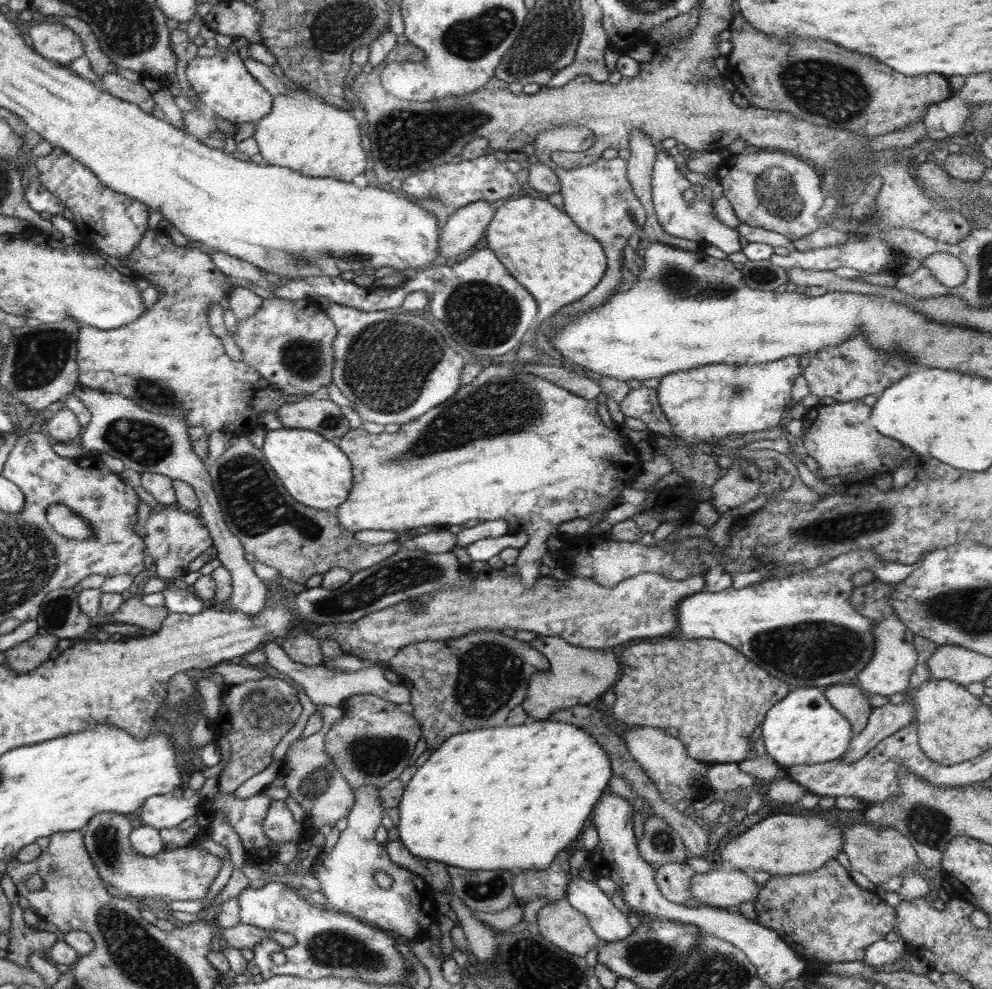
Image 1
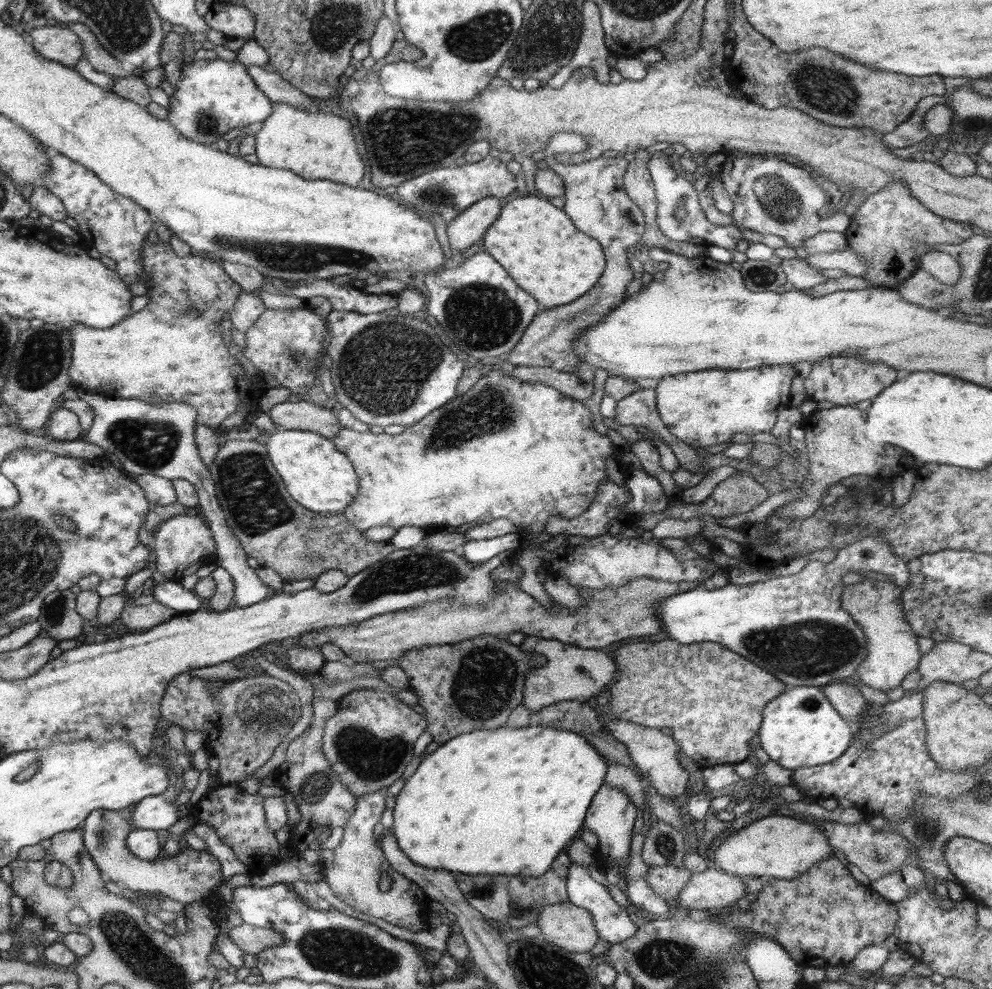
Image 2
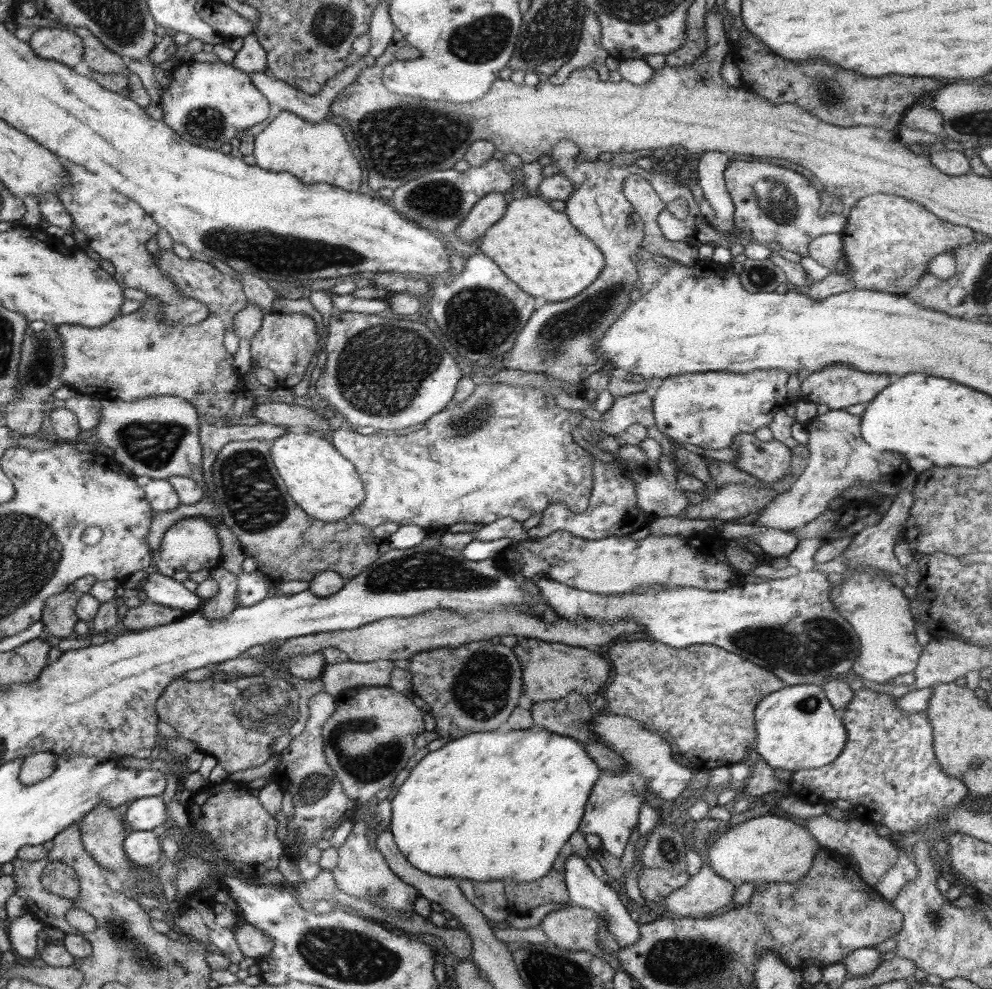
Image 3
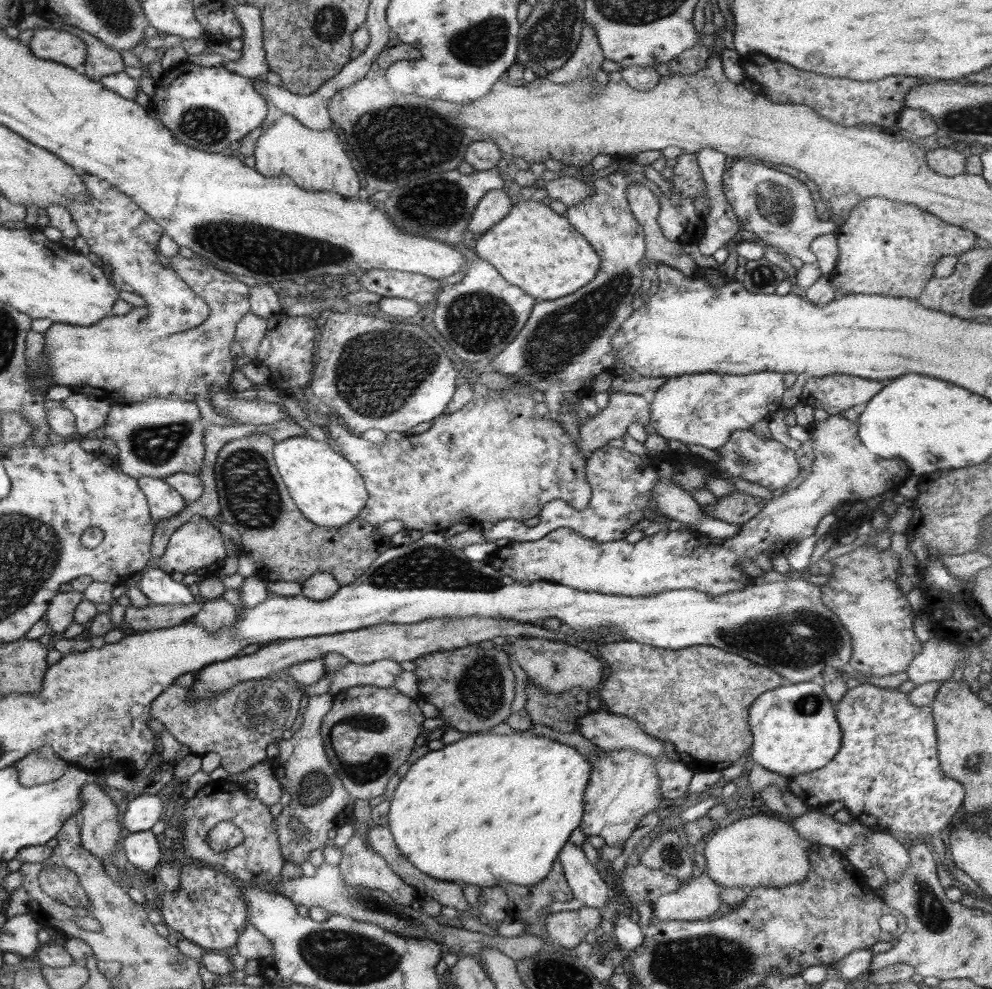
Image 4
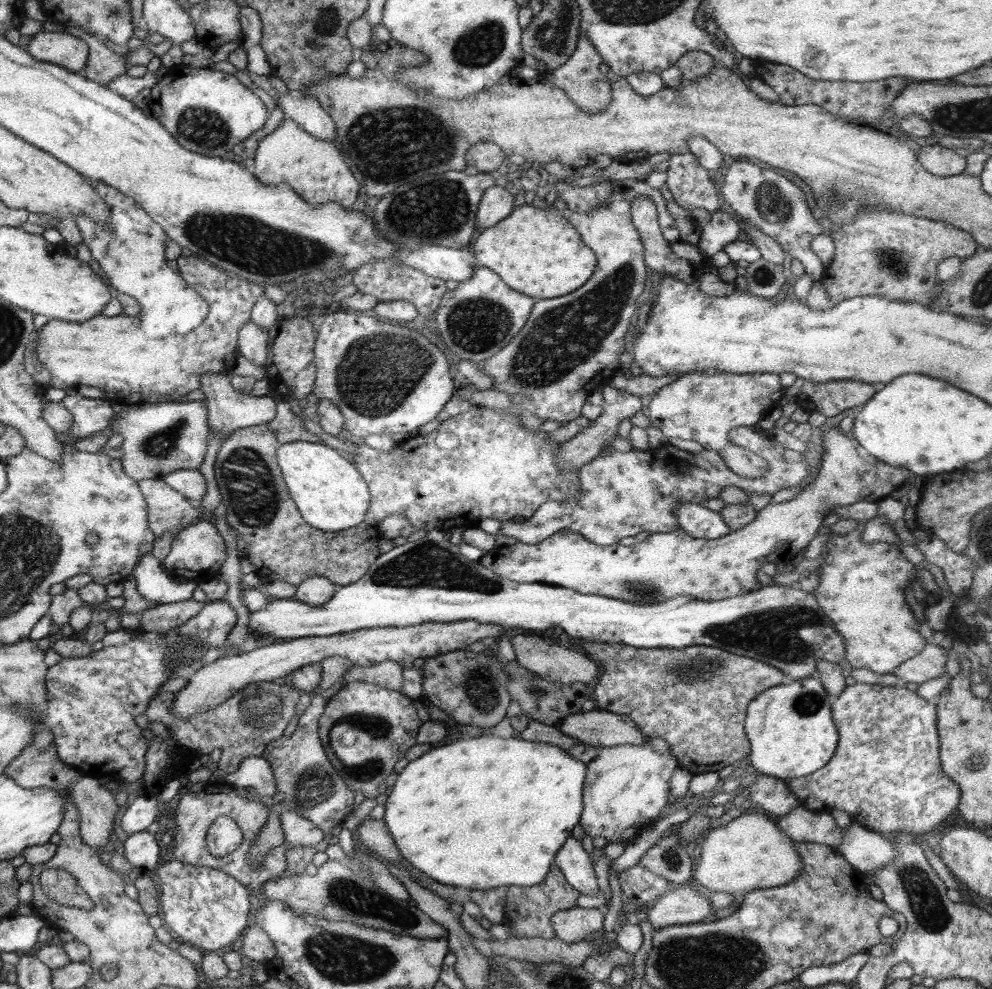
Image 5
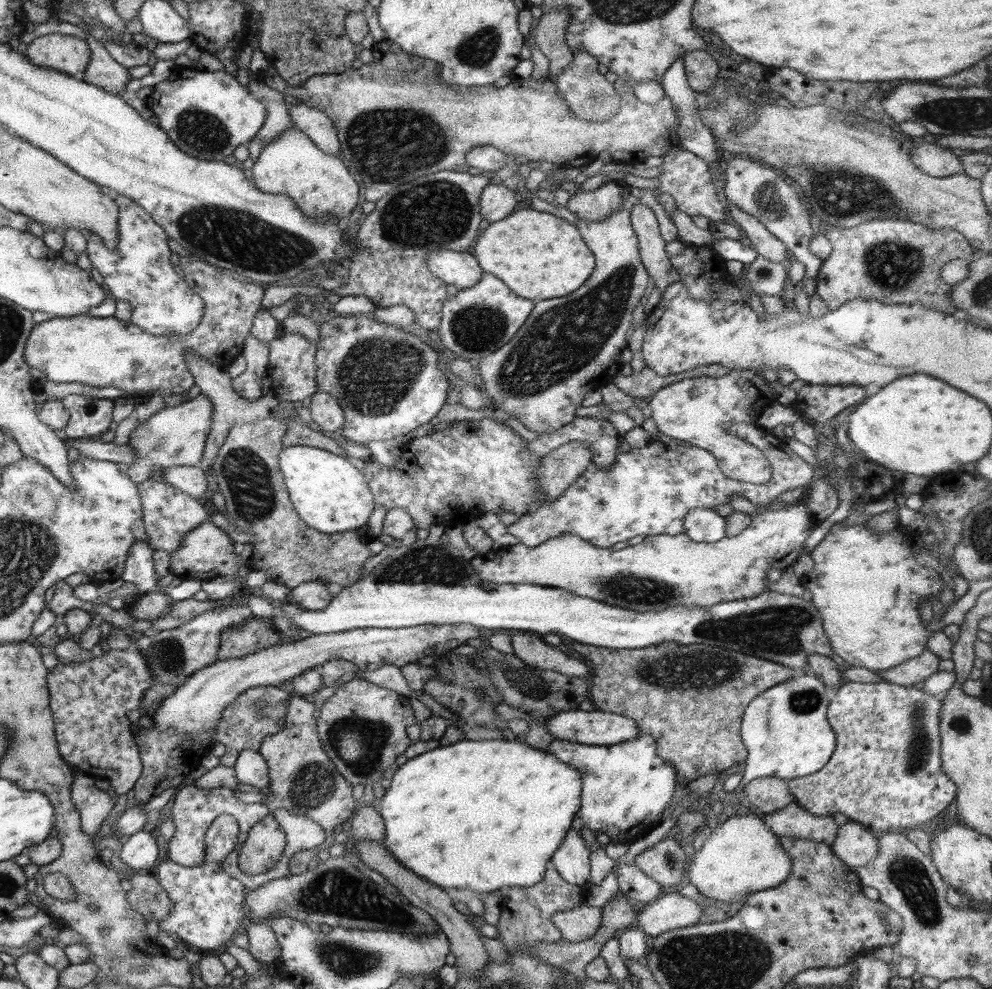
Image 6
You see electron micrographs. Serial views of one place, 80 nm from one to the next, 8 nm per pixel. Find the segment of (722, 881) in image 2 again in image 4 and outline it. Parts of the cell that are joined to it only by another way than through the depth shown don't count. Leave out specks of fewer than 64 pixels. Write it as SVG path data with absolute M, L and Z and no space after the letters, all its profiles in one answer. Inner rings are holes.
M699 848L691 859L697 866L697 873L680 885L675 891L659 896L653 904L654 916L659 921L704 921L720 907L720 890L705 872L705 857Z

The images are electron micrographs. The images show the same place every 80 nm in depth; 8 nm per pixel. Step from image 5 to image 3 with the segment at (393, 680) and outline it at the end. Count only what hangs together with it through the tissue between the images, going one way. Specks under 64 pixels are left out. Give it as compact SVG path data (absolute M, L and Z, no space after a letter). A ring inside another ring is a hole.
M388 659L365 663L348 660L326 663L320 678L324 692L335 696L348 688L386 687L394 669L394 662Z

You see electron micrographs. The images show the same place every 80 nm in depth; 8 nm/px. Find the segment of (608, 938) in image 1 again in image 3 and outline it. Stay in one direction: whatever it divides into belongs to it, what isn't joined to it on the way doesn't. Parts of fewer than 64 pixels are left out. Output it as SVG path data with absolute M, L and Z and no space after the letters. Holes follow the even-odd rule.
M570 853L570 856L566 858L564 882L570 897L570 904L596 912L599 923L605 924L606 928L616 938L616 942L618 942L620 947L630 946L639 939L640 925L632 920L628 910L624 907L622 901L620 901L617 891L610 884L605 883L598 876L594 875L592 868L580 856Z

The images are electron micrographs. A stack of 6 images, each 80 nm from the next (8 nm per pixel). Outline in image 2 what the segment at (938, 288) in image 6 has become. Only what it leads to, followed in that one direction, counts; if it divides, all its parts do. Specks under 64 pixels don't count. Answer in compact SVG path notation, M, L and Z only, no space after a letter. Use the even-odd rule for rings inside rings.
M903 178L891 180L882 190L870 196L857 209L844 235L854 252L865 258L867 264L863 278L885 289L900 287L919 269L921 256L935 244L956 245L974 233L970 224L942 218L930 212L917 198L911 195Z

